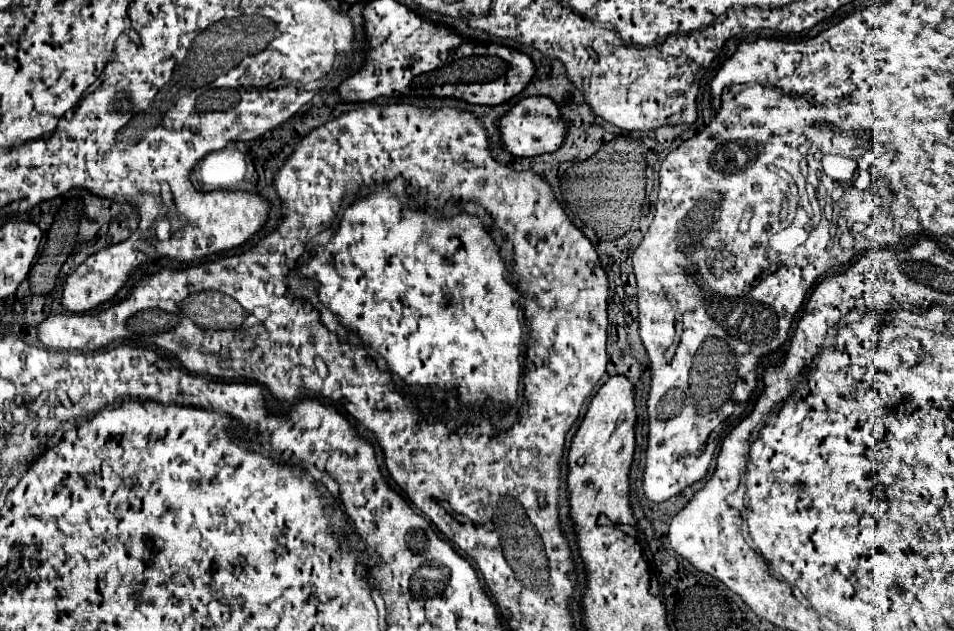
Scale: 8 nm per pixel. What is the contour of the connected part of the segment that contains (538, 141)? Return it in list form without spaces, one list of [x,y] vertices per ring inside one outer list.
[[[527,97],[519,101],[501,119],[501,139],[503,147],[517,157],[535,157],[545,153],[555,153],[567,139],[567,125],[561,117],[559,105],[551,97]]]

